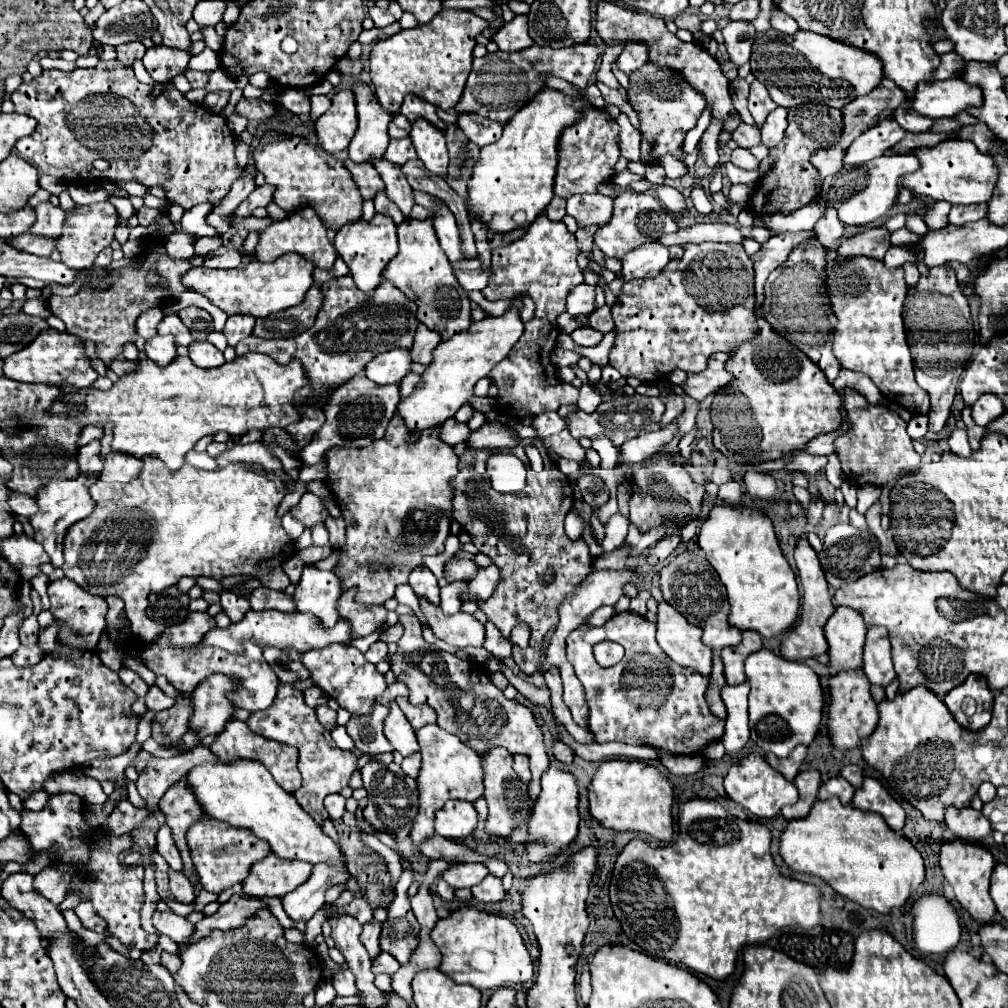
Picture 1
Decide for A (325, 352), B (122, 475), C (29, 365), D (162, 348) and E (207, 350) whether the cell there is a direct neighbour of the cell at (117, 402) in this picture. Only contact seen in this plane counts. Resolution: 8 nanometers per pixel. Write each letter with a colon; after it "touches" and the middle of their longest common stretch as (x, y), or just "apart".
A: touches (285, 364)
B: touches (120, 451)
C: touches (76, 391)
D: touches (157, 363)
E: touches (204, 367)

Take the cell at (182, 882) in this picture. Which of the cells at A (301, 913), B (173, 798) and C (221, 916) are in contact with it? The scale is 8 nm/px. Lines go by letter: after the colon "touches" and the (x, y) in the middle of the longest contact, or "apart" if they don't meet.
A: apart
B: touches (187, 876)
C: apart

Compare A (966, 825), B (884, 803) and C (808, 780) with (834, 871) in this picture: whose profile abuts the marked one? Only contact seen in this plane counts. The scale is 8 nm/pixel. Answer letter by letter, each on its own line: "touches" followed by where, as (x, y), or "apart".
A: apart
B: touches (877, 813)
C: touches (804, 815)

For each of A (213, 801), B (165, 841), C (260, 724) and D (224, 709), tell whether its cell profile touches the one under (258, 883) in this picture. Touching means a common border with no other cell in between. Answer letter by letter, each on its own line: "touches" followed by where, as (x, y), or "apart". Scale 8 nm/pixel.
A: touches (291, 860)
B: apart
C: apart
D: apart

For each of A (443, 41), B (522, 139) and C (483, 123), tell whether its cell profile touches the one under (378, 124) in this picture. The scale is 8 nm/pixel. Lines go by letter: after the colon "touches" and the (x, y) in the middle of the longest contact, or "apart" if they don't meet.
A: touches (379, 102)
B: apart
C: apart

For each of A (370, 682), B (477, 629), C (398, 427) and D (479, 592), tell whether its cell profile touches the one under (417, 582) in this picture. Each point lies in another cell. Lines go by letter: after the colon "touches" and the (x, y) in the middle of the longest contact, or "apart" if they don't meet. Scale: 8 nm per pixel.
A: apart
B: touches (429, 601)
C: touches (411, 571)
D: apart

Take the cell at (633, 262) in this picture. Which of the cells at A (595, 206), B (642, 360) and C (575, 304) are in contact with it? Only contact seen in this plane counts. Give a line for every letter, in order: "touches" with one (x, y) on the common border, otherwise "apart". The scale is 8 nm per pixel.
A: apart
B: touches (649, 277)
C: apart

